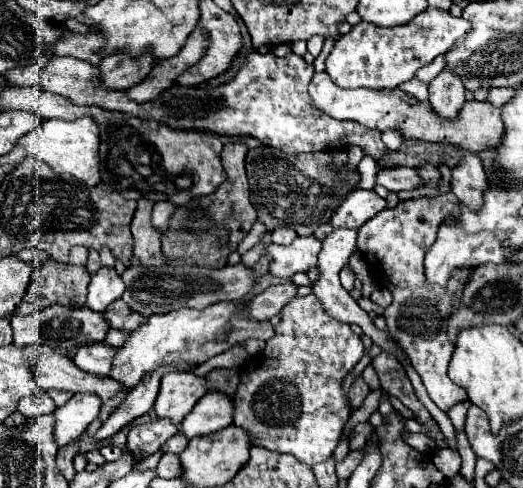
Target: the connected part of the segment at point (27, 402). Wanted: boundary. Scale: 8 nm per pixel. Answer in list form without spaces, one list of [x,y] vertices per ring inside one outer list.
[[[38,390],[34,396],[26,396],[18,402],[18,412],[24,418],[38,418],[44,414],[52,414],[54,410],[56,410],[56,406],[44,390]]]

